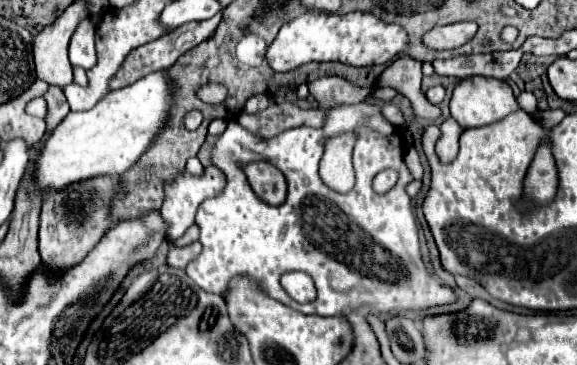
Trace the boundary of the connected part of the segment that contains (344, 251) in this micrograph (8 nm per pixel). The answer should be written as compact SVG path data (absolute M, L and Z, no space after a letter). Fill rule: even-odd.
M367 102L331 108L327 124L319 130L301 126L271 140L251 136L235 120L229 122L211 154L211 162L225 172L227 186L219 196L199 206L197 226L201 228L203 250L185 266L185 272L199 288L213 294L225 294L231 278L247 274L275 300L303 314L341 316L357 308L373 308L381 314L427 310L433 306L435 294L441 294L441 282L429 276L421 260L417 220L405 192L413 176L403 162L403 152L401 134L385 120L379 106ZM351 130L359 134L353 148L357 182L351 192L341 194L329 190L317 170L325 138ZM255 160L271 162L285 174L289 192L281 206L263 202L251 190L243 166ZM387 168L395 168L399 180L389 192L375 194L371 182L377 172ZM389 252L393 254L393 266L389 266ZM291 270L301 270L313 278L317 288L313 302L299 304L281 288L279 278Z

